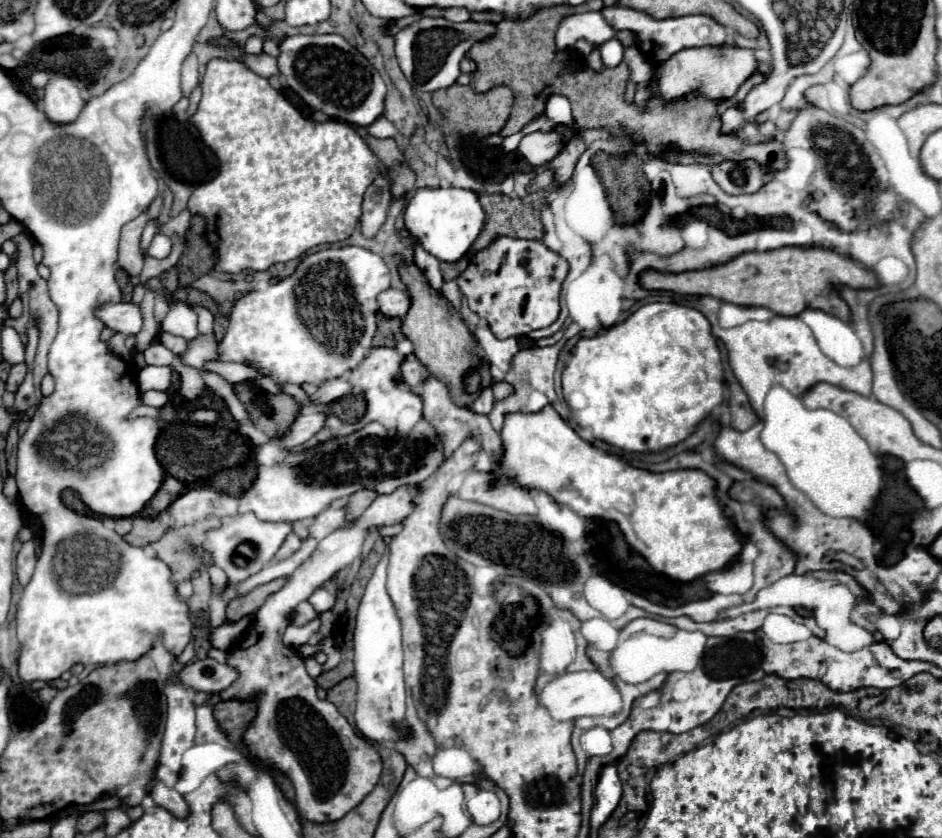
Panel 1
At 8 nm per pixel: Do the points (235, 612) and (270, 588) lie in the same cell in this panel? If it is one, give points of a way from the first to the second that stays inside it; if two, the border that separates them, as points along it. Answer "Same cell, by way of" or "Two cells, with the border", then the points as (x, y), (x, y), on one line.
Same cell, by way of (253, 600)

